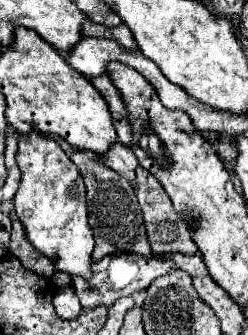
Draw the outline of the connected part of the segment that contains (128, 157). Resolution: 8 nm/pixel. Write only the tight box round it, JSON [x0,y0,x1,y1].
[101,142,139,182]

